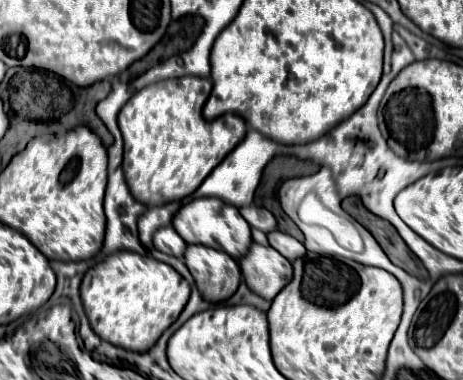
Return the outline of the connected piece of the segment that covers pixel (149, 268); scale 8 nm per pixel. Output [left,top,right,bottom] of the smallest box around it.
[81,251,191,351]

